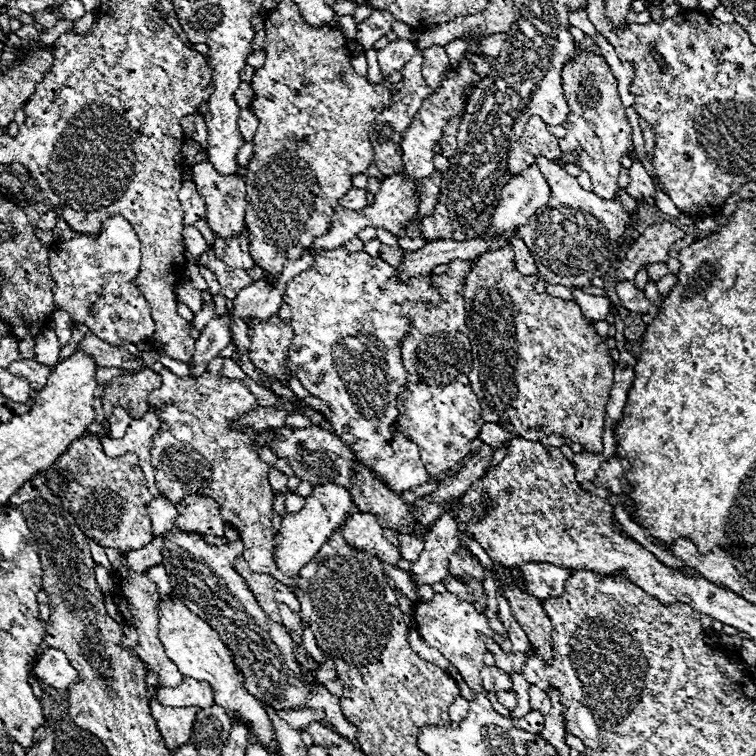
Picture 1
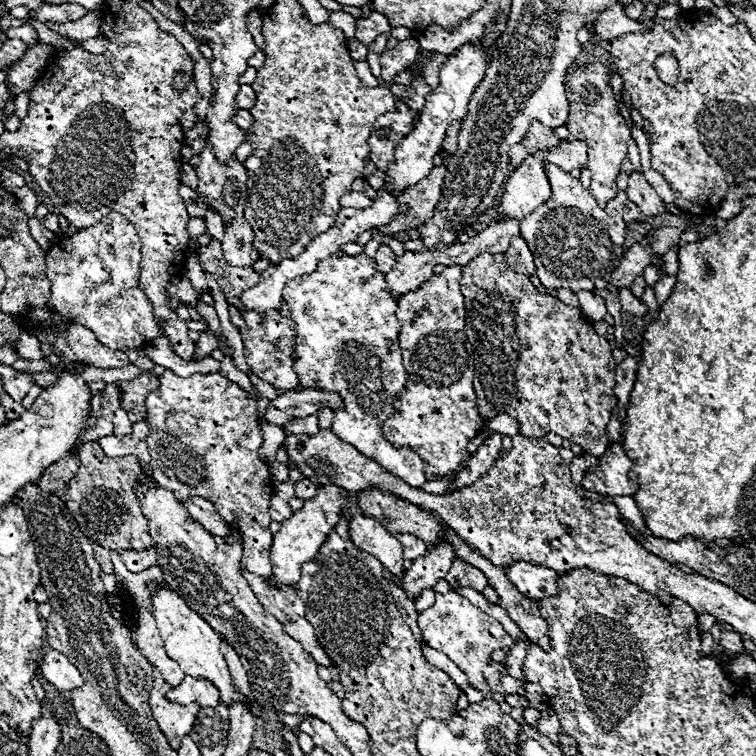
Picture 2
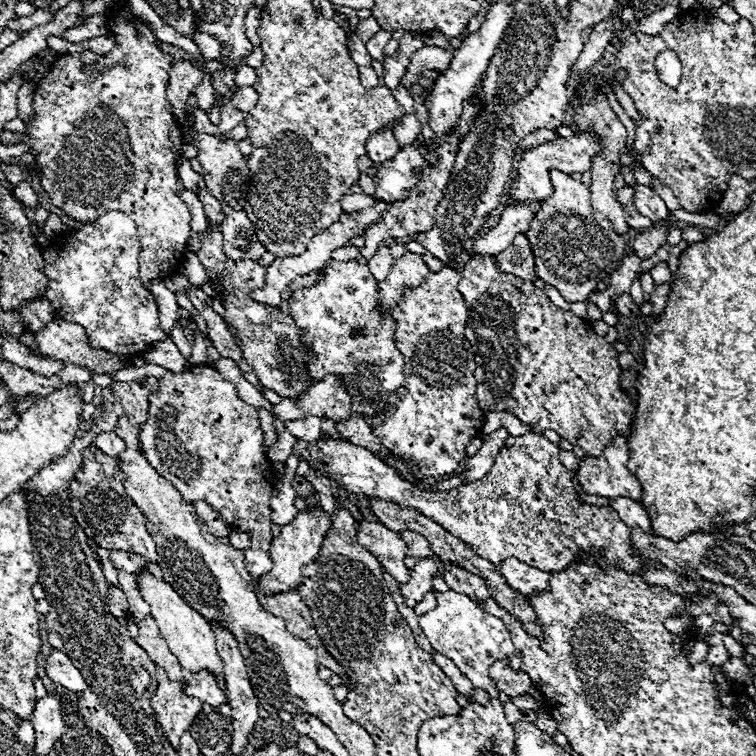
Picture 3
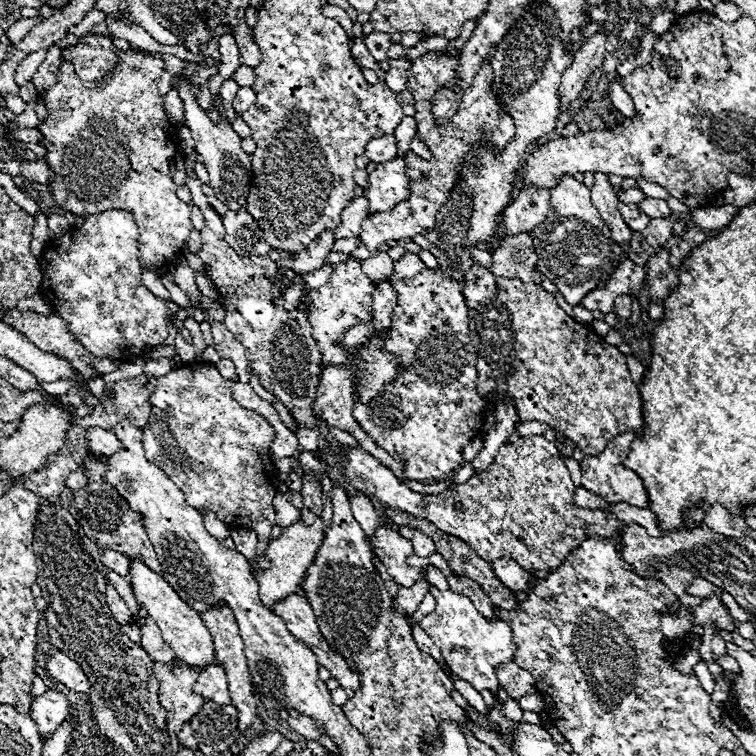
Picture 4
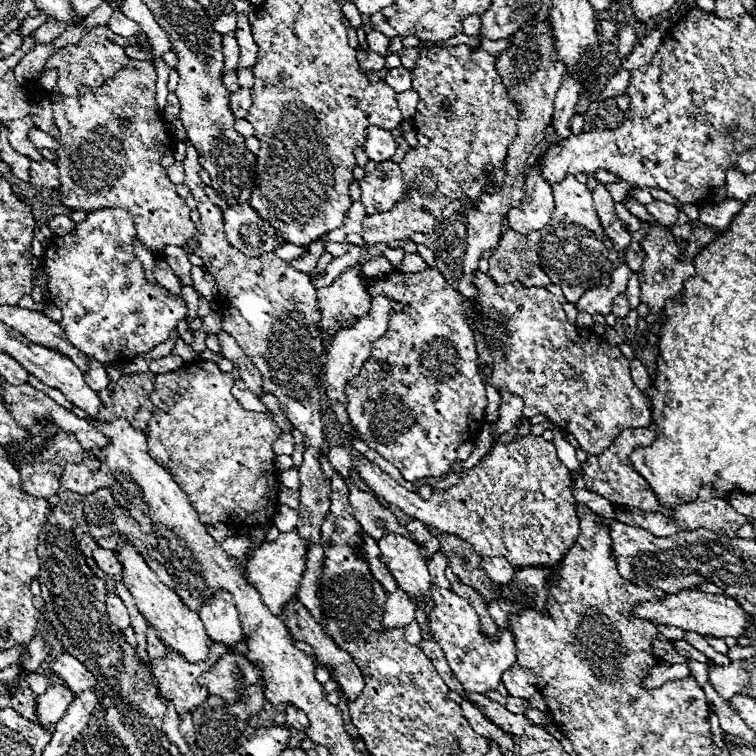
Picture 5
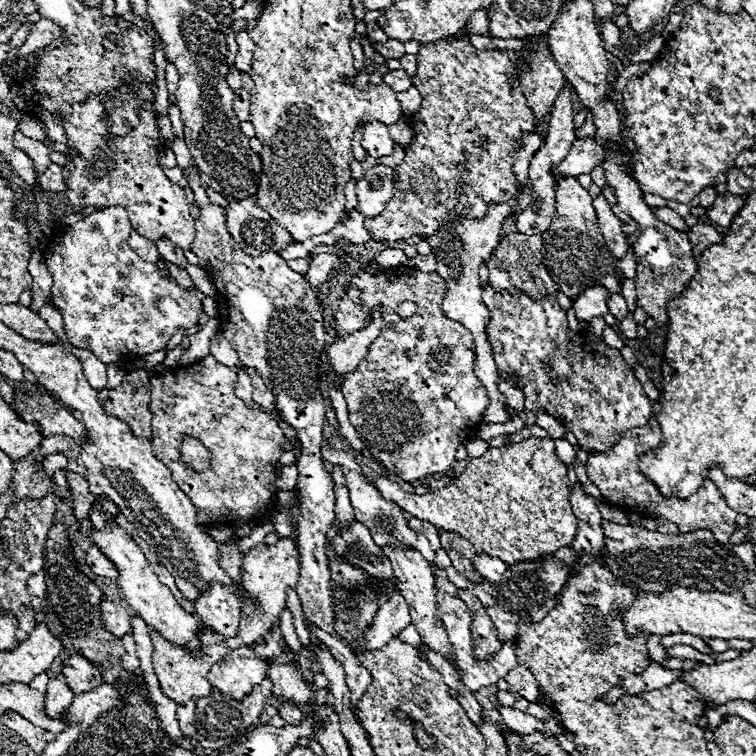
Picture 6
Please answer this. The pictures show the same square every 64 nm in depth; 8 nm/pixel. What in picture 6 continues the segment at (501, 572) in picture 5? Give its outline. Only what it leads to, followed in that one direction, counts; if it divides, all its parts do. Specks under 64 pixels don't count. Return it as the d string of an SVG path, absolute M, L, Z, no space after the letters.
M478 554L474 556L474 568L476 572L488 580L488 582L500 582L504 572L506 572L506 562L502 562L500 558L492 558L488 554Z

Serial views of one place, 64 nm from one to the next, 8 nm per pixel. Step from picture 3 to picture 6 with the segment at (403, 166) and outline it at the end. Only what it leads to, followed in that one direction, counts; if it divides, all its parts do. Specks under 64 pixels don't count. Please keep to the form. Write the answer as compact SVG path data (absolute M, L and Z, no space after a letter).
M374 166L356 184L356 210L364 218L378 216L394 194L394 170L388 166Z

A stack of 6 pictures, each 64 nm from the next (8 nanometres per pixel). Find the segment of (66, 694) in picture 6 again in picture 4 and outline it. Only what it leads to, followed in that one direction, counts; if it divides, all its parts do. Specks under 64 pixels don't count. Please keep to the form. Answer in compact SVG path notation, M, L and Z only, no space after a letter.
M48 690L32 702L30 718L38 724L42 738L48 738L68 716L68 698L58 690Z

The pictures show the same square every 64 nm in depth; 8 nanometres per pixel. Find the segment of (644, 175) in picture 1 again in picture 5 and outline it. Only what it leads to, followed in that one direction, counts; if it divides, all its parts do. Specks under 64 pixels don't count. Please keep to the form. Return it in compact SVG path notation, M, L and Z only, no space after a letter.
M654 202L654 204L646 204L646 210L658 220L658 222L662 222L664 226L674 226L676 224L676 220L678 220L678 210L674 208L674 206L670 206L670 204L666 204L666 202Z

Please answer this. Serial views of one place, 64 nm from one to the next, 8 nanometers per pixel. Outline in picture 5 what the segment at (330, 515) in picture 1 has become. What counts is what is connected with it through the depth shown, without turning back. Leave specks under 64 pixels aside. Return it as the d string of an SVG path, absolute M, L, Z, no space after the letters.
M296 530L280 534L276 542L264 542L260 544L252 556L246 560L246 580L260 592L263 603L272 614L279 616L286 602L296 594L300 580L302 580L302 570L306 568L306 550L308 544L298 536Z

